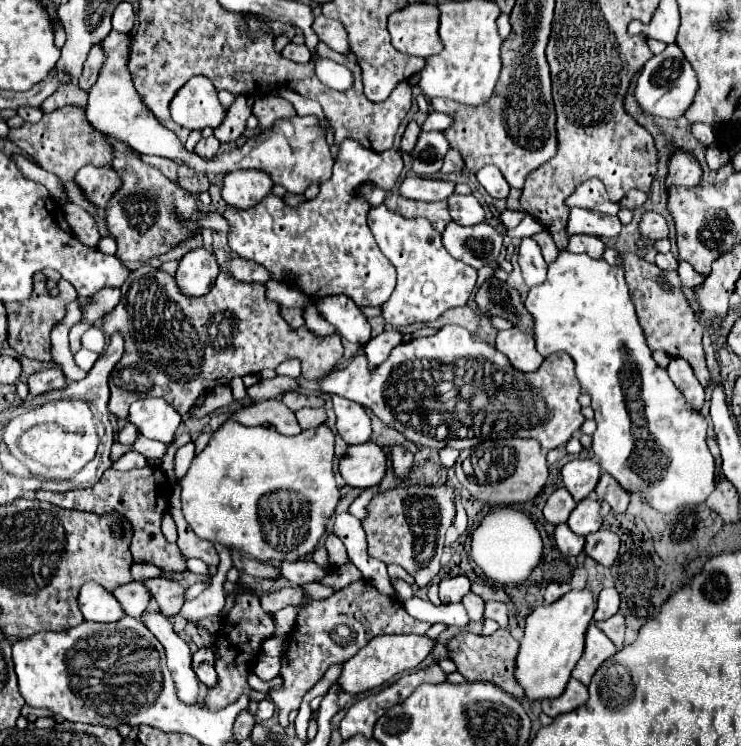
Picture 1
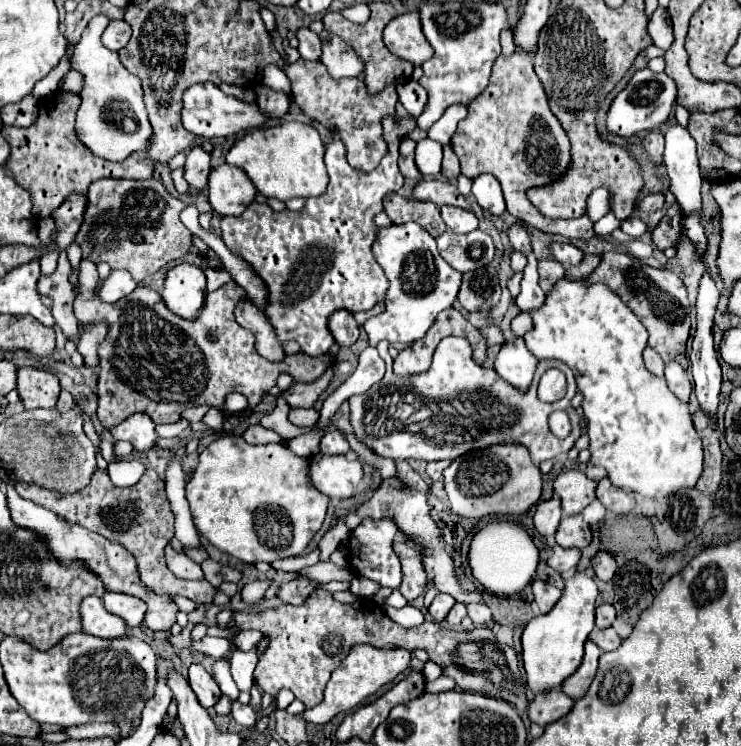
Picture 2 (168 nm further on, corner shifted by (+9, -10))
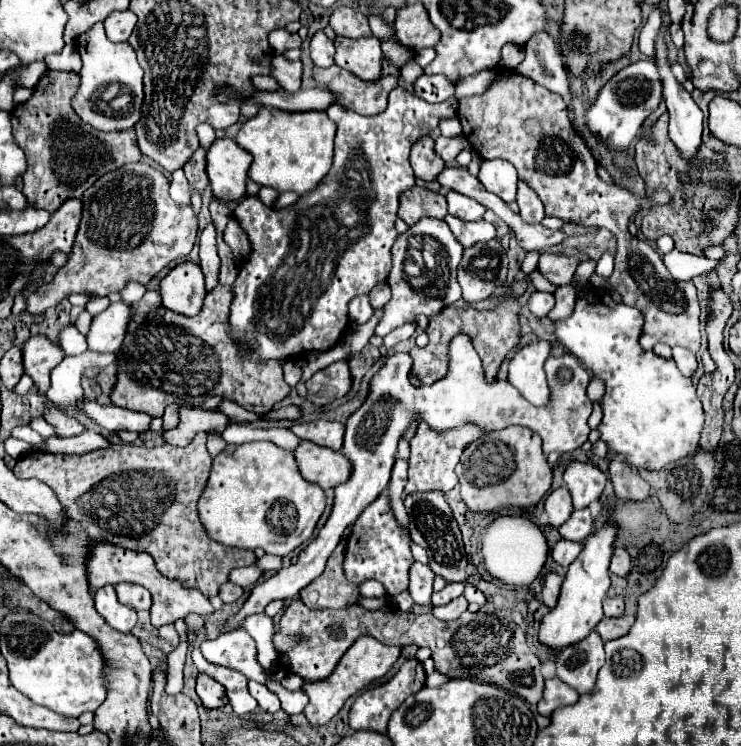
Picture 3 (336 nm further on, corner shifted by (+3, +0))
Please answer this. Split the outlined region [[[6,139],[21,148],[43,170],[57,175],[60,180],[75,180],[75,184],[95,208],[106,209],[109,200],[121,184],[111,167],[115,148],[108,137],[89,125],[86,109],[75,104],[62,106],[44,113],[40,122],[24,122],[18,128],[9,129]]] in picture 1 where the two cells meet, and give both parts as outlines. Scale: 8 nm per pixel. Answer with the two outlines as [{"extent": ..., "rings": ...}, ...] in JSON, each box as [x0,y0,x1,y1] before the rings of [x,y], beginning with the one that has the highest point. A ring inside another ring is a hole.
[{"extent":[6,104,115,180],"rings":[[[75,104],[62,106],[44,113],[40,122],[24,122],[18,128],[9,129],[6,139],[21,148],[43,170],[57,175],[60,180],[73,180],[81,167],[92,165],[105,167],[112,164],[115,148],[108,137],[89,125],[86,109]]]},{"extent":[75,165,121,209],"rings":[[[86,165],[75,175],[75,184],[95,208],[106,209],[109,200],[121,184],[111,165],[97,167]]]}]

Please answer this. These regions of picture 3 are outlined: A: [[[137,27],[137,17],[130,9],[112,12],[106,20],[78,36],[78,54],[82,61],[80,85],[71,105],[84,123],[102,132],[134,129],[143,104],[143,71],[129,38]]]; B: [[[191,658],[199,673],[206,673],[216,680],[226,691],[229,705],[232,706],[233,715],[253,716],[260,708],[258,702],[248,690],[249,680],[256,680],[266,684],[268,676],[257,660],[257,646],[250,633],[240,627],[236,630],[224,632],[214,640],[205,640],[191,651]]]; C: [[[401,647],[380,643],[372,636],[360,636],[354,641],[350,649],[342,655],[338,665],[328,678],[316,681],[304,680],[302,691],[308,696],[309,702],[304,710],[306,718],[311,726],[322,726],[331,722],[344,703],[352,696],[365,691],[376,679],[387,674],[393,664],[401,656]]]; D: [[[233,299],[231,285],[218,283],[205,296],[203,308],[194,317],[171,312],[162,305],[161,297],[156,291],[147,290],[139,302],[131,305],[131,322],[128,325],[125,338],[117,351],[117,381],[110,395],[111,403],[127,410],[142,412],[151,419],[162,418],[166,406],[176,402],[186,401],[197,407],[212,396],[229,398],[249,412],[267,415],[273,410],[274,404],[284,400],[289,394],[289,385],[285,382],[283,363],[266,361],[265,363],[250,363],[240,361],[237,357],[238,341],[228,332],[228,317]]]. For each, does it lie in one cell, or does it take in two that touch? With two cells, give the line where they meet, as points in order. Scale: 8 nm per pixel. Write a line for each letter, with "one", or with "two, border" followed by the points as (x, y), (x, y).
A: two, border (103, 23), (104, 33), (112, 41), (127, 42)
B: two, border (197, 646), (202, 656), (209, 662), (234, 669), (248, 680)
C: one
D: one

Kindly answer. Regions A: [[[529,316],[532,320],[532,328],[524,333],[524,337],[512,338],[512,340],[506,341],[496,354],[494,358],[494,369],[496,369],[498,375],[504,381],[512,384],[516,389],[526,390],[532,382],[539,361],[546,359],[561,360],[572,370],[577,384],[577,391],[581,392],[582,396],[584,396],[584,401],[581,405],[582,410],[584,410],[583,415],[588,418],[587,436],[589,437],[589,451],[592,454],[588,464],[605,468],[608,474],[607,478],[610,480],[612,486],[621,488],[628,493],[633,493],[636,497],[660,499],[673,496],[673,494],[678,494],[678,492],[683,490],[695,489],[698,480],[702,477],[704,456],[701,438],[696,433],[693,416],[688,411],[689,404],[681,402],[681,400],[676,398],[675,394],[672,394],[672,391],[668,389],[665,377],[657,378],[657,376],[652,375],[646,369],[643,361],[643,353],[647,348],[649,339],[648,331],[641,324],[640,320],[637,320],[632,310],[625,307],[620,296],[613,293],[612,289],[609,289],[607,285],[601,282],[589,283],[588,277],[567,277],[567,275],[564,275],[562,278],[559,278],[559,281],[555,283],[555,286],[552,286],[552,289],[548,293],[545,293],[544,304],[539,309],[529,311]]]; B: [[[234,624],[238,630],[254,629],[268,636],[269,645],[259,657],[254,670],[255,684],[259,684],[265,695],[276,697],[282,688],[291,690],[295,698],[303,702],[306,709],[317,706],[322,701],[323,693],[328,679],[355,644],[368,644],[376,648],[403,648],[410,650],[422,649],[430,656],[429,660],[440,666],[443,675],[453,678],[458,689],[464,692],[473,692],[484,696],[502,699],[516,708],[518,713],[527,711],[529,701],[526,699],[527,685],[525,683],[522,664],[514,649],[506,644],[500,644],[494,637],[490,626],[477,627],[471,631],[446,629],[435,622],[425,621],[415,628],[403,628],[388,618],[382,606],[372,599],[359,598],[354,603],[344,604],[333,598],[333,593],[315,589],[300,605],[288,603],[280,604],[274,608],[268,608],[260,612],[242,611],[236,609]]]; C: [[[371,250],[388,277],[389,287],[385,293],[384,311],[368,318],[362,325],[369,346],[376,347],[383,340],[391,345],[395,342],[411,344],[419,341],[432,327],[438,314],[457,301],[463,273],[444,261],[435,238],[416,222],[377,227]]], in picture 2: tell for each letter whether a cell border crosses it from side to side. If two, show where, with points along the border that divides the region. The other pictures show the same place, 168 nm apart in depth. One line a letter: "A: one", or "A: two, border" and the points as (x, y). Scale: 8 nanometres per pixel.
A: two, border (523, 337), (526, 348), (539, 360)
B: one
C: one

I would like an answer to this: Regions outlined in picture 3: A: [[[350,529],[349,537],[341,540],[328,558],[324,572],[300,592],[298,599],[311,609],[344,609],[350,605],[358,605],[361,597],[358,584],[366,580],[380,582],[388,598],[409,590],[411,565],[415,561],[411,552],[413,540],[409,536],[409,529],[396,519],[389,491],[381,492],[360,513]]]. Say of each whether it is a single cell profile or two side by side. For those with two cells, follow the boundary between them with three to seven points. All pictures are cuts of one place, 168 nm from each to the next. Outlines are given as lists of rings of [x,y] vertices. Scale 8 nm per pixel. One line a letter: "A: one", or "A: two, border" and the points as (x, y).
A: two, border (345, 540), (342, 561), (344, 576), (351, 583), (357, 585)

